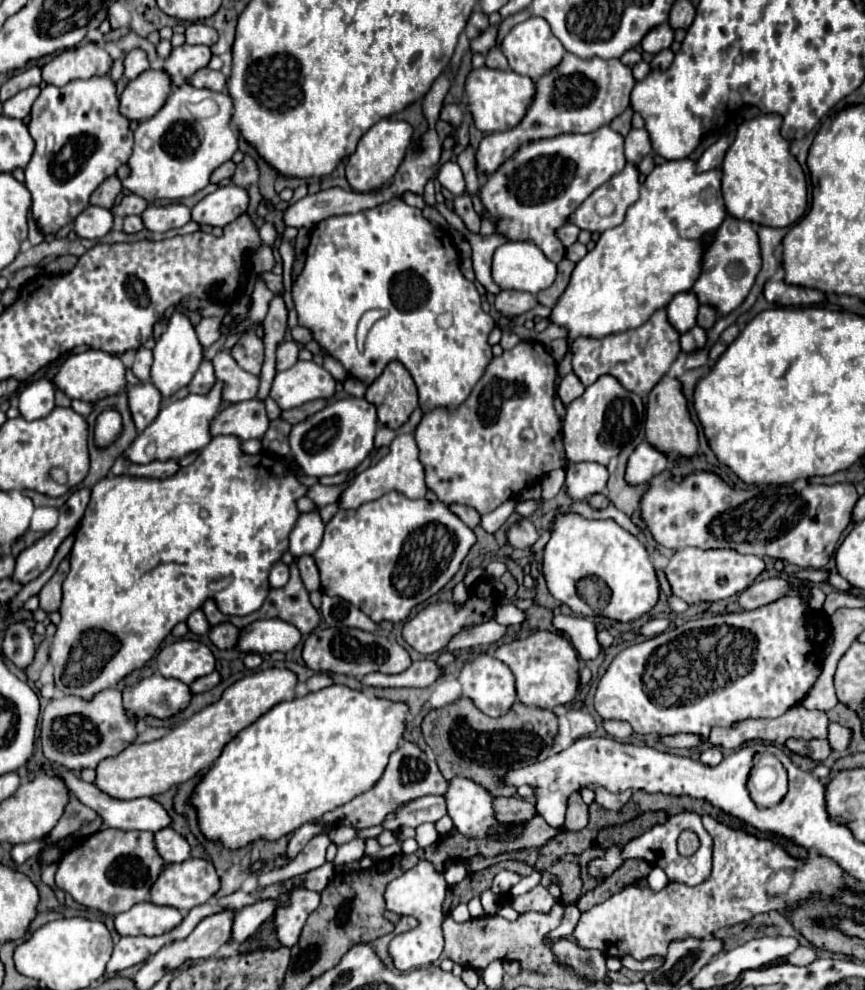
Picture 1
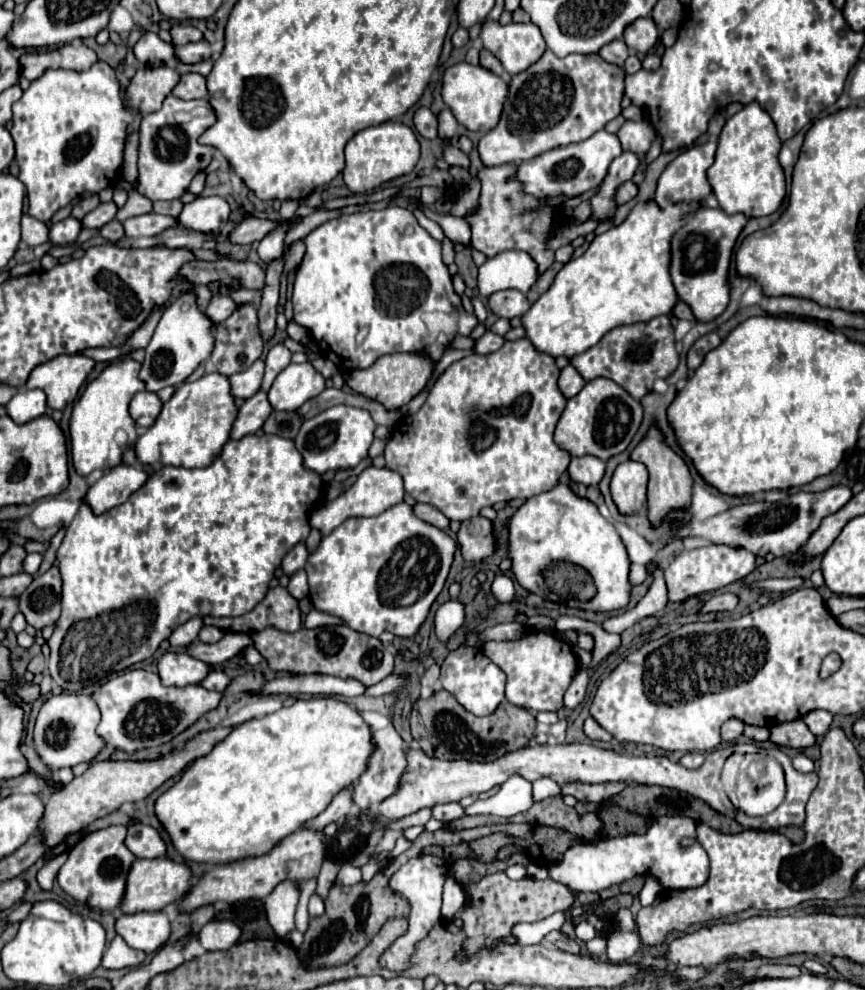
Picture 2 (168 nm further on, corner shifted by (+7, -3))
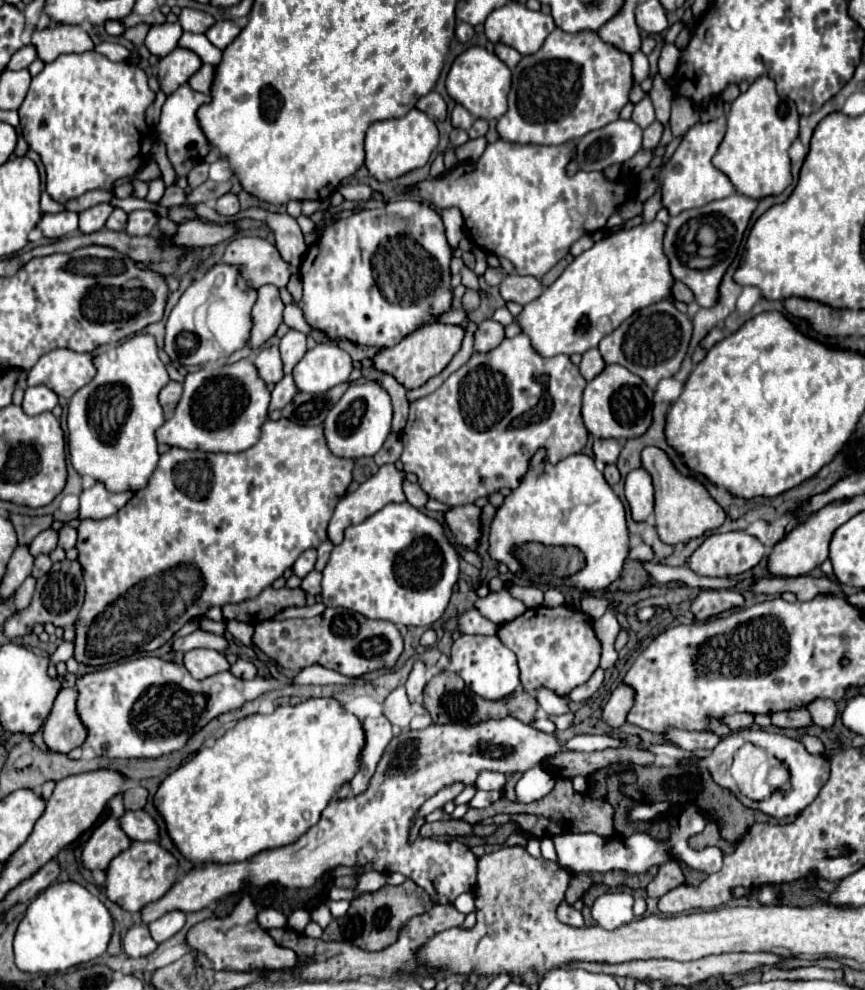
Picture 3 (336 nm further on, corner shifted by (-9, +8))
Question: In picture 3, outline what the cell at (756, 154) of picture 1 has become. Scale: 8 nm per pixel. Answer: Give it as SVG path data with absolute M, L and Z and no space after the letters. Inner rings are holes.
M760 76L732 102L726 136L712 164L730 178L736 192L748 198L758 200L782 194L792 184L788 148L798 138L798 118L796 104L780 98L776 84L768 76Z

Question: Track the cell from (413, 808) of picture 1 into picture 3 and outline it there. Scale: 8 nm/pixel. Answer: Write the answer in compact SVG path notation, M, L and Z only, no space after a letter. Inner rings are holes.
M478 790L478 792L474 794L474 798L468 802L468 806L470 806L470 808L486 808L486 806L490 806L492 802L496 802L500 796L502 796L500 792L484 792L484 790Z

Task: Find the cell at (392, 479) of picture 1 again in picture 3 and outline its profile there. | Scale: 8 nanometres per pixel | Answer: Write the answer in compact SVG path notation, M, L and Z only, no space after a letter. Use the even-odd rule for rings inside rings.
M384 464L384 466L380 466L380 470L372 478L368 478L364 484L360 484L358 490L340 498L340 502L334 508L330 526L328 526L328 538L332 540L332 544L342 542L344 528L364 522L366 518L370 518L372 514L376 514L378 510L382 510L390 502L404 502L406 500L404 498L404 482L406 482L406 472L404 470L398 470L394 464Z

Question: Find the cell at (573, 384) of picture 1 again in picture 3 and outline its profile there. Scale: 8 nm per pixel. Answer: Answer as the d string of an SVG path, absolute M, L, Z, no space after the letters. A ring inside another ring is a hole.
M596 348L588 350L582 354L582 362L580 362L580 374L590 382L592 378L596 378L596 374L600 374L600 370L604 370L604 360L600 356L600 352Z

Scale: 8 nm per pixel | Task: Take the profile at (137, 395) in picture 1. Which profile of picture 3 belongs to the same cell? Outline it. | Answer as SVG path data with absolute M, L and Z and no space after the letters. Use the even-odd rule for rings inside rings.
M168 382L168 384L160 390L158 400L160 400L160 406L162 406L162 410L164 410L164 418L166 418L166 420L172 418L174 408L176 408L180 396L182 396L182 384L178 384L178 382Z

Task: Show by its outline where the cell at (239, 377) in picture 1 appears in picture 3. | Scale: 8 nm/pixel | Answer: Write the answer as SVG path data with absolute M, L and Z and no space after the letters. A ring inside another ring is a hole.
M266 346L266 348L262 348L256 354L256 358L254 358L254 366L256 366L260 378L266 384L276 384L284 376L282 374L282 360L280 360L278 346Z

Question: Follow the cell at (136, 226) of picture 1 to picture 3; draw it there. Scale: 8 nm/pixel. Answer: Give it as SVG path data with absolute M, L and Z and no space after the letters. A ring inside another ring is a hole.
M114 208L114 212L110 214L110 218L106 222L106 228L116 230L116 232L124 232L126 222L128 222L128 214L122 208Z

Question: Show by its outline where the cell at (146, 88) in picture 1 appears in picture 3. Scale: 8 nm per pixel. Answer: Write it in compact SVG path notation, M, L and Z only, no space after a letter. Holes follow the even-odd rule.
M176 48L172 54L160 58L158 62L158 80L164 94L172 94L178 86L186 84L188 78L202 66L202 60L186 48Z

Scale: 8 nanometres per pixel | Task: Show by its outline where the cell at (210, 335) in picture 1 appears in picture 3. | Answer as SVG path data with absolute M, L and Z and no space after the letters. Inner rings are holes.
M234 238L226 248L222 262L238 266L238 278L250 290L258 290L264 284L282 288L288 284L288 278L294 272L294 268L280 258L276 246L272 246L264 238Z

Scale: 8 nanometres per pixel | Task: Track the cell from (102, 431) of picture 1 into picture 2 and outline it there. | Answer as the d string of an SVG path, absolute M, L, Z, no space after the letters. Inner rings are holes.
M126 357L108 363L100 375L90 381L80 395L80 399L74 403L72 415L70 415L70 451L72 451L72 465L78 475L90 475L96 469L104 469L106 463L110 467L122 465L122 449L114 441L114 435L118 429L124 429L128 433L128 445L134 445L138 437L138 429L134 419L128 413L128 405L132 397L146 389L144 381L138 377L140 363Z

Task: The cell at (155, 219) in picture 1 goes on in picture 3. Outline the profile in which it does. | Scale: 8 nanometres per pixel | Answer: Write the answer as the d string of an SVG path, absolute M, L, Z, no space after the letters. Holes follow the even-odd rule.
M134 210L128 214L126 234L130 236L144 236L150 234L158 224L158 214L154 210Z

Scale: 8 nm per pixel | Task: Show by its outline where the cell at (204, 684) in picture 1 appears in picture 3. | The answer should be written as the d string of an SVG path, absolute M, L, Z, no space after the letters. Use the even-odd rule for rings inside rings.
M236 660L230 666L230 672L238 678L254 678L256 676L256 666L252 662L246 662L246 660Z

